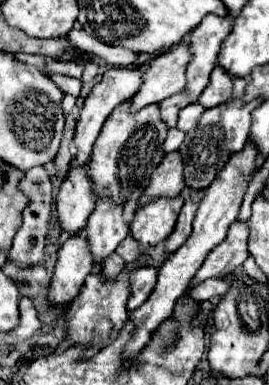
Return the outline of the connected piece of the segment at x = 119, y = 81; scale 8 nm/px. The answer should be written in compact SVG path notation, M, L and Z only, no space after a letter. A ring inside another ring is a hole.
M142 64L138 68L110 68L104 74L104 78L86 96L84 106L80 110L80 116L78 116L78 122L76 122L76 128L74 128L74 148L76 148L74 160L76 160L78 166L84 166L90 160L90 156L92 156L92 144L94 144L96 136L100 134L106 118L112 114L112 110L116 106L120 106L122 102L128 102L136 94L136 90L142 84L142 70L146 70L146 68L148 68L148 64Z

